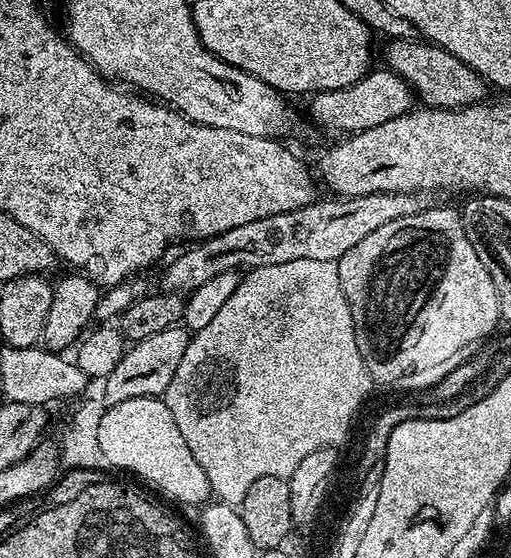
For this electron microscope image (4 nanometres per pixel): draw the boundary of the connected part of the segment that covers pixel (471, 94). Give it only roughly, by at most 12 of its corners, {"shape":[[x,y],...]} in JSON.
{"shape":[[394,39],[387,70],[423,106],[485,102],[489,84],[454,53]]}

